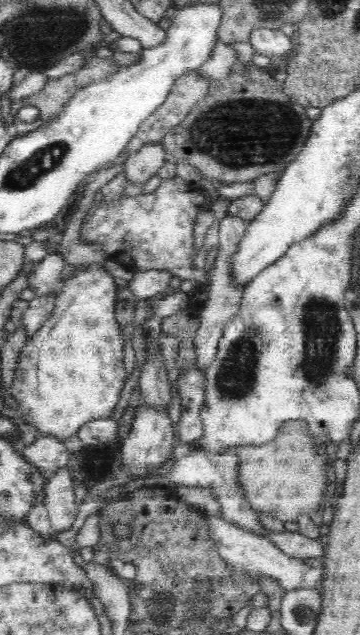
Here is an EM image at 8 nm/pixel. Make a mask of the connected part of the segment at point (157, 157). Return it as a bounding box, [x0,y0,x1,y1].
[122,142,166,184]

